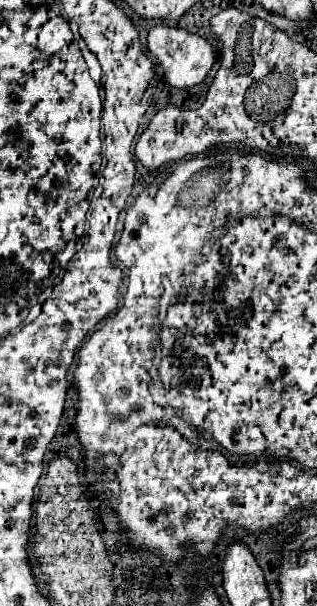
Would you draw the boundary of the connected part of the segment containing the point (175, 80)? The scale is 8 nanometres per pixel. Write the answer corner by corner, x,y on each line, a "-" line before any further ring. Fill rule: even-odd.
156,26
148,32
148,52
162,66
166,82
174,88
188,88
200,84
214,64
212,46
208,44
208,40
172,26

